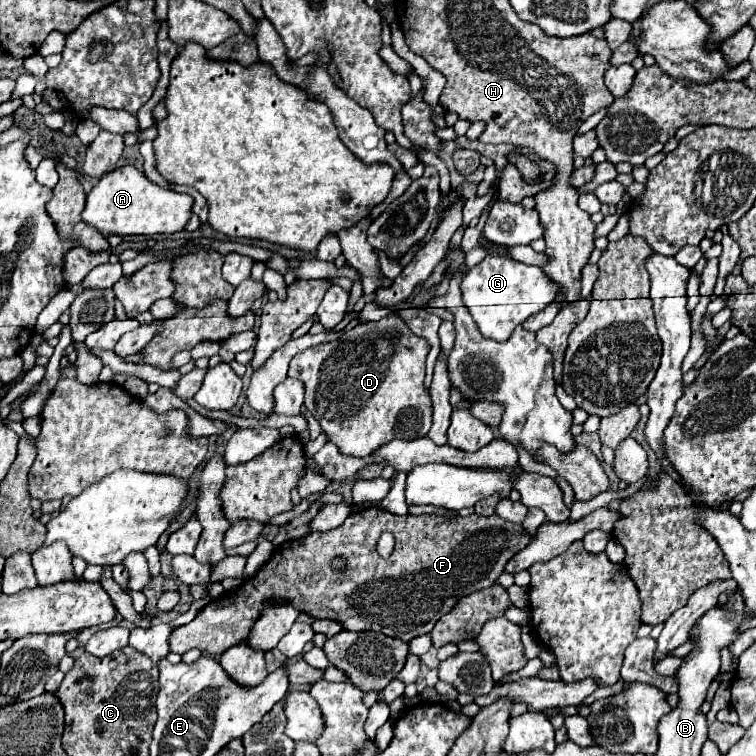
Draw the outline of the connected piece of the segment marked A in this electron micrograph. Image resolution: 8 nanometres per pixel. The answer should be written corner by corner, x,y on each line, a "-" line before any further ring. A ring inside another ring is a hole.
133,165
117,167
105,173
99,183
87,193
87,203
81,213
83,221
107,235
157,235
177,233
189,221
193,199
187,193
167,191
151,183

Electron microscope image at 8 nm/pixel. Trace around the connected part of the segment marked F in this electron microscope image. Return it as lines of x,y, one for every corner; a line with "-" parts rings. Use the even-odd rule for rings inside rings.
367,507
351,513
343,521
343,525
333,531
313,531
307,537
279,545
269,563
263,565
251,581
243,583
235,591
227,591
221,599
213,599
197,613
191,623
177,627
169,637
169,651
183,655
191,649
199,649
201,653
221,655
225,649
237,645
247,637
253,623
259,619
263,603
267,599
291,601
299,611
309,613
315,619
335,619
343,625
343,629
349,631
379,631
401,641
411,641
413,637
429,633
439,617
449,613
461,597
491,587
503,573
505,563
515,553
525,549
531,539
533,535
529,535
523,527
507,525
507,521
497,515
479,517
477,513
473,513
465,517
399,517
381,507
-
385,531
395,537
395,549
387,559
383,559
375,549
381,533
-
335,555
343,555
347,559
347,567
343,573
335,573
331,569
331,557

